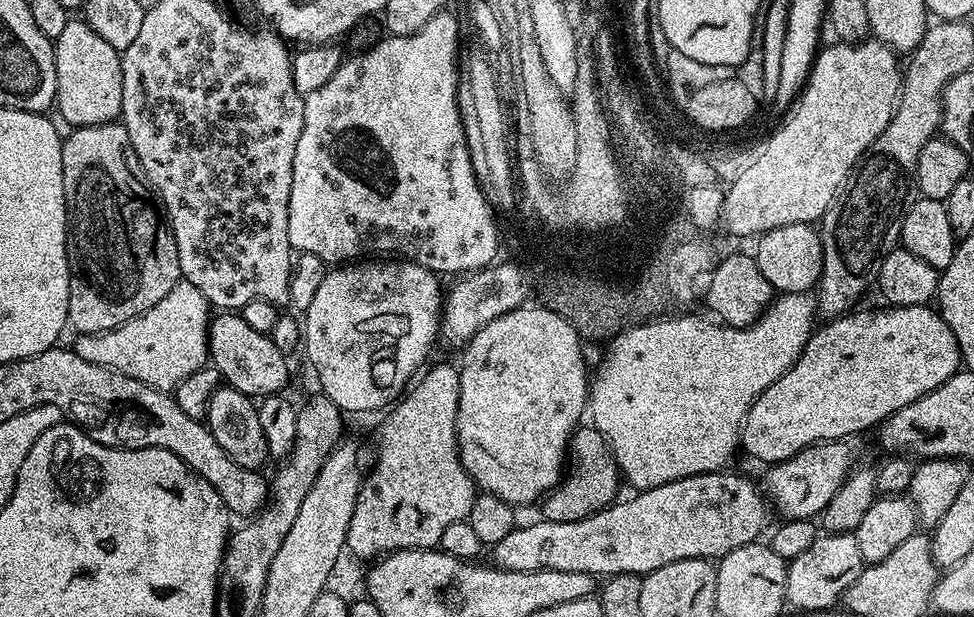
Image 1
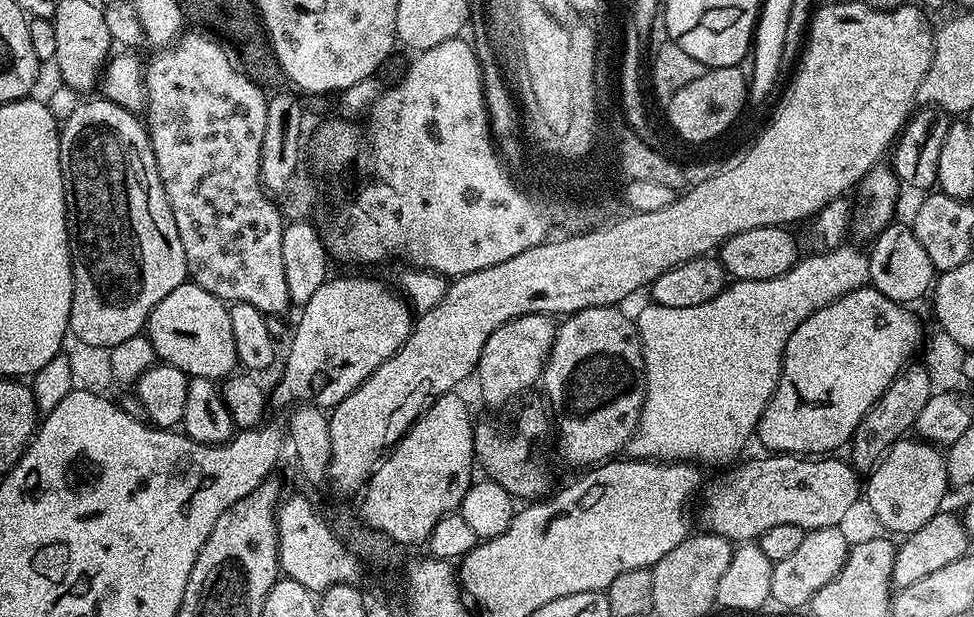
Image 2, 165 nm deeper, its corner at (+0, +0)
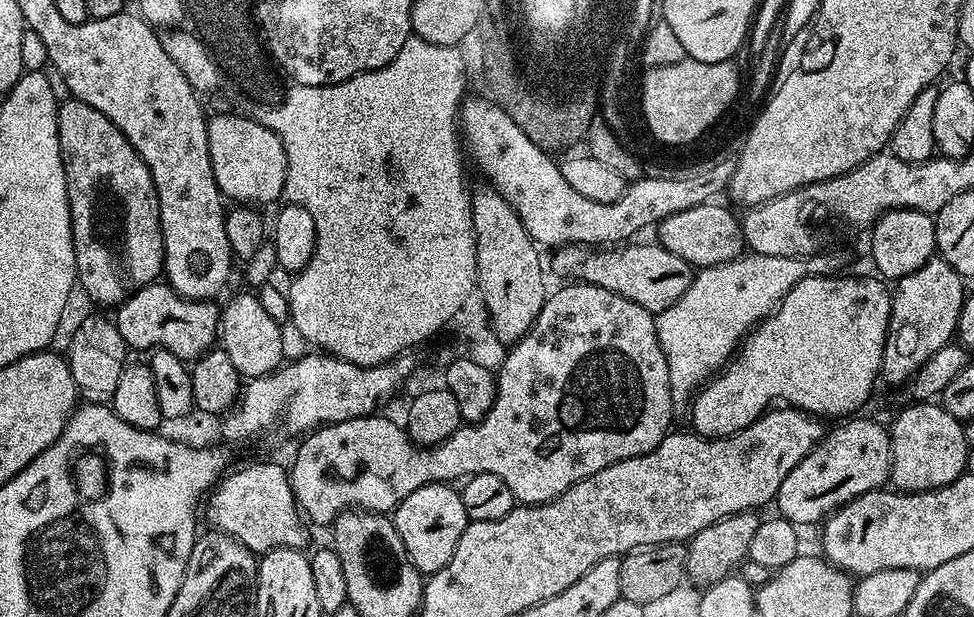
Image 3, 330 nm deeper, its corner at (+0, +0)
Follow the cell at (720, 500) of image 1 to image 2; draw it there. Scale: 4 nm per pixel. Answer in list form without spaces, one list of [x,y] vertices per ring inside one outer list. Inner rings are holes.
[[[764,454],[761,460],[734,469],[729,476],[703,489],[703,527],[733,542],[756,542],[774,526],[798,526],[805,530],[839,526],[846,510],[862,496],[862,480],[847,459],[832,459],[836,458]]]

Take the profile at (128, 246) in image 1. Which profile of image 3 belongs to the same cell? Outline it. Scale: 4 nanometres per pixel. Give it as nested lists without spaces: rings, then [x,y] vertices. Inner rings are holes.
[[[68,98],[65,104],[63,101],[59,105],[56,121],[58,122],[60,153],[64,163],[64,177],[68,187],[68,205],[70,206],[70,218],[72,219],[72,241],[74,242],[74,258],[76,259],[76,279],[79,287],[81,289],[84,287],[85,294],[94,303],[118,306],[125,298],[134,295],[139,288],[144,288],[146,285],[153,283],[161,275],[164,267],[164,247],[160,234],[160,207],[156,201],[156,191],[154,190],[154,182],[150,178],[150,170],[144,165],[139,154],[132,149],[130,142],[120,133],[118,126],[114,126],[114,122],[110,122],[110,118],[106,118],[104,114],[94,110],[94,106],[75,98]]]

